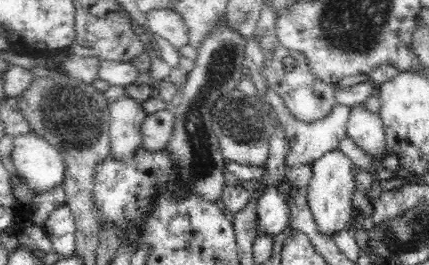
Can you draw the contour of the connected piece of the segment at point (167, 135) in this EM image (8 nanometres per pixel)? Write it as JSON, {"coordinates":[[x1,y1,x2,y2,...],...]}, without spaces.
{"coordinates":[[170,107,148,114,141,126,142,147,149,151,163,151,171,138,174,114]]}

